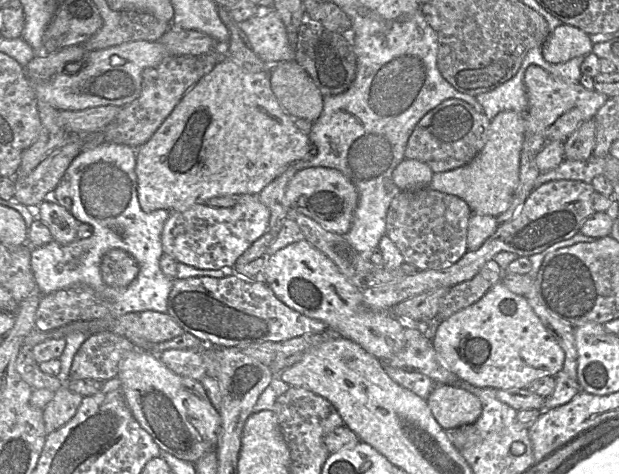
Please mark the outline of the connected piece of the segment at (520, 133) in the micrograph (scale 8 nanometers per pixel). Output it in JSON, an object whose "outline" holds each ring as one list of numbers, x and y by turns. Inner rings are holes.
{"outline":[[514,111,498,113,490,121,488,140,477,156,457,169,434,173,430,188,459,197,473,213,499,216,509,208,519,184,521,151,525,138,525,114]]}

